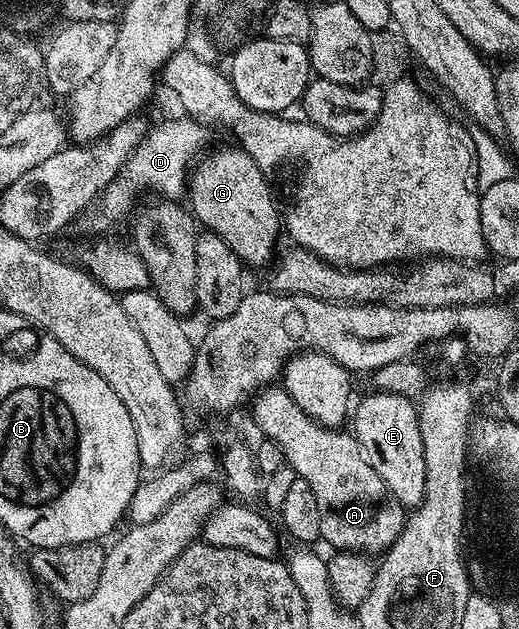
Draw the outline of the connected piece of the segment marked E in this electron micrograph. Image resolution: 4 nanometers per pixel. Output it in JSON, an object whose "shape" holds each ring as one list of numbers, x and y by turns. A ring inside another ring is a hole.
{"shape":[[373,391,358,407,356,404,351,415,351,424,353,423,351,434,359,441,367,461,371,461,371,469,375,469,379,477,383,477,389,494,406,509,415,509,425,496,425,450,423,449,423,437,419,433,418,410,418,404,408,395]]}

